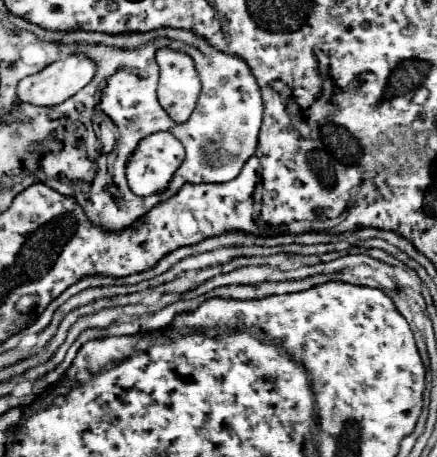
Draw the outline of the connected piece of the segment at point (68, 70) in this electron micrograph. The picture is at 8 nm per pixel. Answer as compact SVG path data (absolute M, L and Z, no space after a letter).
M70 54L70 56L62 58L62 60L56 60L56 62L48 64L40 72L20 80L18 98L22 102L36 104L36 106L56 106L56 104L62 104L64 100L68 100L70 96L74 96L80 88L84 88L94 78L94 74L96 74L94 60L90 60L84 54Z

